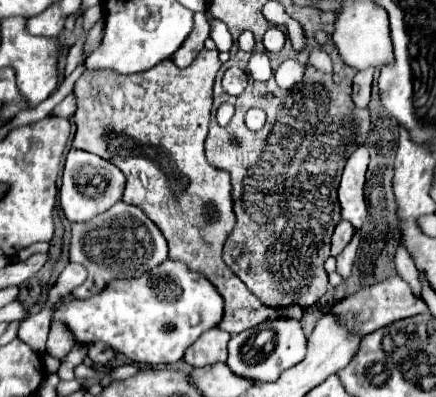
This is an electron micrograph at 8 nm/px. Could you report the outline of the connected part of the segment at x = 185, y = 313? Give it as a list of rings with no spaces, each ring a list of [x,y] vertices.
[[[168,257],[158,269],[142,273],[142,277],[114,279],[94,297],[64,301],[54,309],[52,323],[64,323],[76,343],[102,341],[136,363],[162,365],[180,361],[186,347],[222,321],[222,313],[222,295],[210,285],[206,275],[194,273],[182,261]]]

